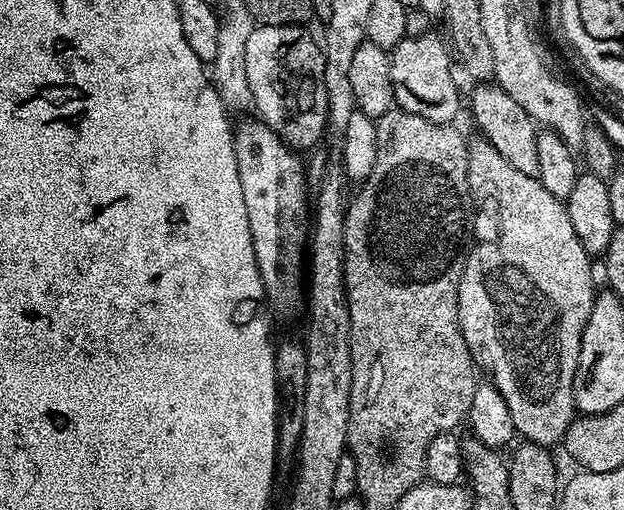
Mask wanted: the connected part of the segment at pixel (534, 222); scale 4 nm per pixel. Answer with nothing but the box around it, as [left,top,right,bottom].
[459,135,595,447]

